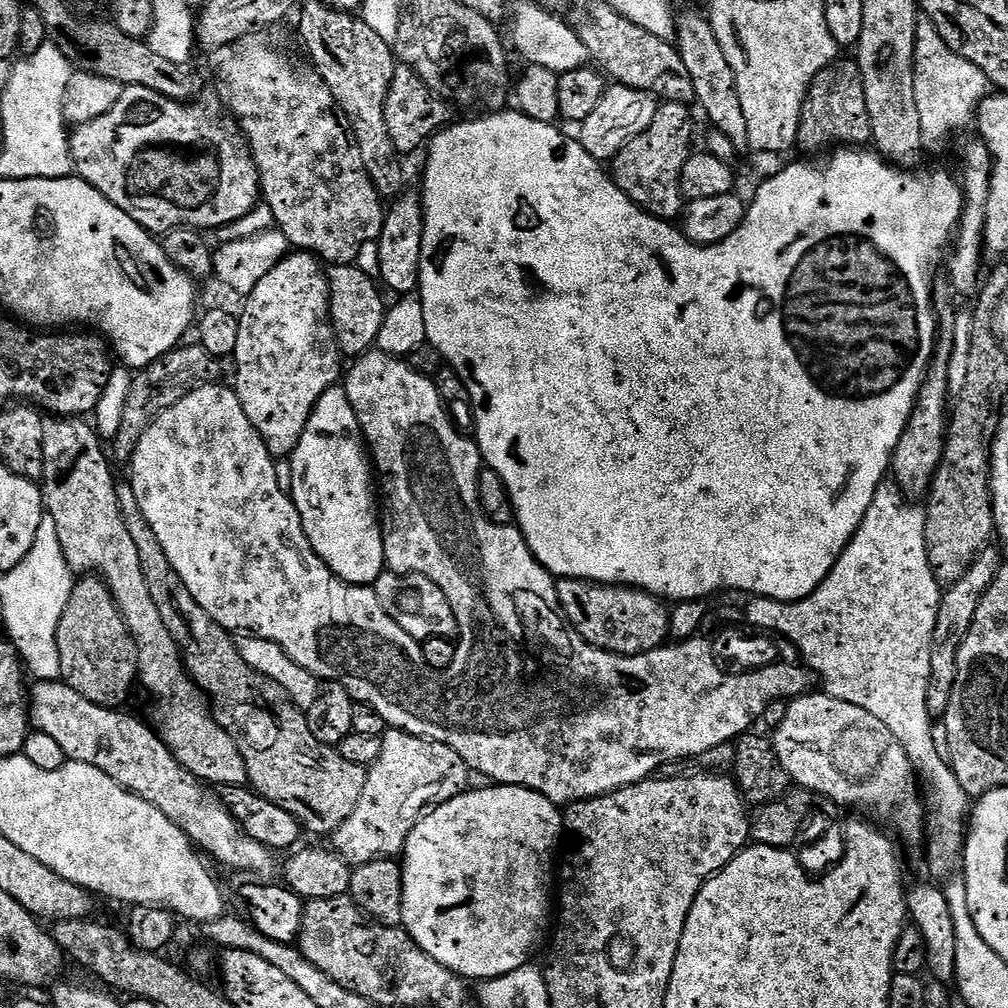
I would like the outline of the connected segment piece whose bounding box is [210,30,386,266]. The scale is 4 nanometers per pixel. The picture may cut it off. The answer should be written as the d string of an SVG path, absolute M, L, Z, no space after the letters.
M257 30L248 32L242 38L238 38L229 44L223 44L220 48L211 49L212 72L216 75L216 88L220 91L221 100L228 104L228 108L237 116L244 120L243 135L246 137L246 143L252 150L252 156L256 160L256 167L260 170L260 190L263 203L270 206L270 210L276 219L275 227L285 234L289 245L293 249L310 252L313 256L329 265L351 264L359 261L360 251L367 244L375 245L384 235L384 218L386 215L386 204L382 199L379 190L374 186L366 166L362 162L362 150L356 144L356 137L352 134L352 126L348 123L348 118L344 111L338 106L334 94L330 94L330 86L320 76L319 72L307 63L299 64L296 60L291 60L284 52L279 52L272 45L272 40L263 31Z

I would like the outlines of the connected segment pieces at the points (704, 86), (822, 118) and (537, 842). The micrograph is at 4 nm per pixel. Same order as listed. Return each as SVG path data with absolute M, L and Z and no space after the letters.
M688 10L677 15L676 45L681 58L690 73L691 82L698 104L701 104L712 126L720 133L726 134L738 152L749 149L749 130L747 129L746 114L743 113L742 100L738 95L737 79L730 69L730 62L722 51L721 43L714 34L713 26L707 15L694 10Z
M837 58L814 78L804 100L797 145L808 152L816 152L827 144L832 146L868 146L872 144L870 110L866 106L866 86L862 70L855 59Z
M496 784L486 789L471 789L455 796L450 802L440 804L431 809L414 826L414 830L406 838L406 846L402 853L402 918L403 929L412 935L412 941L434 962L446 966L448 971L457 972L465 981L485 982L518 970L523 964L533 959L532 951L548 924L548 911L554 908L554 880L552 884L552 867L556 864L556 847L560 844L560 835L565 835L564 818L561 809L551 804L542 794L529 788L513 784Z

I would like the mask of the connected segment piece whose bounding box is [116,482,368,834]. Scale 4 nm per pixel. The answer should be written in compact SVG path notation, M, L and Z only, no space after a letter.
M120 482L116 485L118 506L122 510L122 522L126 522L126 530L130 530L130 538L138 549L138 559L142 562L142 574L146 578L146 586L150 586L150 595L154 598L154 606L158 606L158 614L162 614L162 622L166 622L166 630L174 638L184 658L184 670L192 677L197 688L204 693L212 716L236 740L238 750L246 762L248 784L261 793L267 800L282 806L282 810L290 810L294 818L305 829L312 832L331 834L354 814L354 806L358 806L358 798L362 798L362 786L366 786L368 773L362 766L354 766L354 762L346 762L342 754L333 745L318 742L314 734L310 734L307 715L293 704L292 699L270 678L266 678L258 670L254 670L242 658L236 648L236 640L224 627L198 602L194 602L194 594L186 590L182 578L170 566L166 554L162 550L162 542L150 530L150 522L146 522L146 514L142 514L142 506L138 506L138 498L134 494L131 483Z

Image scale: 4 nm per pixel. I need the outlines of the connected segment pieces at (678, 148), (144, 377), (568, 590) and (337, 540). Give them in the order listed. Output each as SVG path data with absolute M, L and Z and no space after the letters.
M661 103L656 109L654 122L632 140L622 146L618 155L610 161L613 182L649 214L660 220L676 222L686 208L686 197L680 183L682 168L692 156L692 111L686 104Z
M198 342L187 344L173 348L162 358L147 364L133 375L118 434L110 441L110 452L113 457L116 455L124 462L131 461L134 450L138 450L138 442L142 442L142 434L146 434L146 430L154 422L154 418L158 418L158 414L182 402L186 394L221 379L221 361L211 356Z
M560 578L556 589L564 619L590 646L619 656L637 656L664 647L669 639L672 613L659 596L618 584L596 584L593 580Z
M344 387L326 390L326 394L318 398L312 411L312 419L306 422L306 430L302 430L298 446L292 452L290 465L293 470L293 490L290 495L302 518L306 538L318 558L322 558L328 569L345 584L375 585L377 578L386 570L384 530L382 516L378 511L378 488L374 483L374 464L366 447L364 432L360 429L358 414L354 414L354 406L350 406L350 398Z

